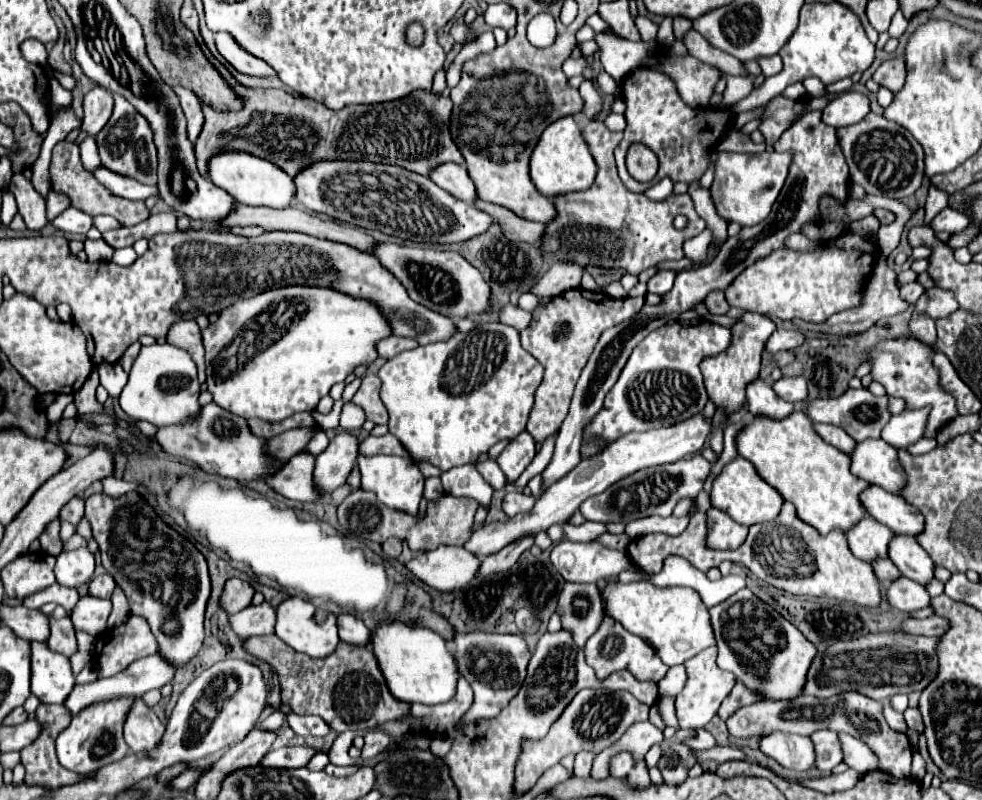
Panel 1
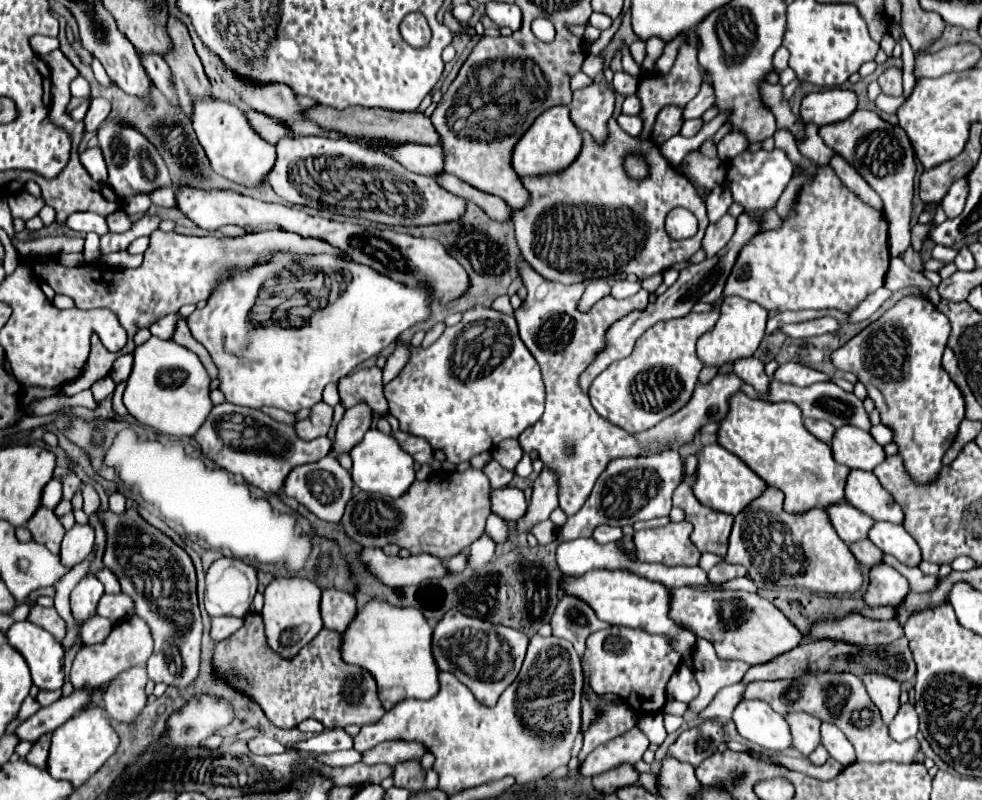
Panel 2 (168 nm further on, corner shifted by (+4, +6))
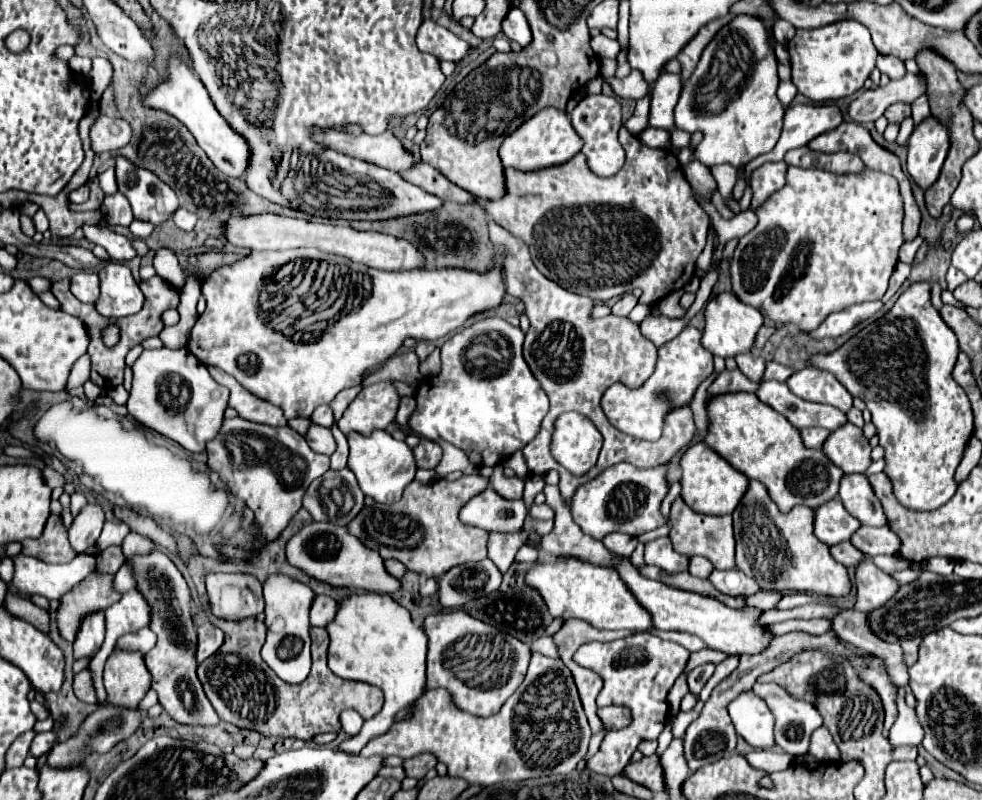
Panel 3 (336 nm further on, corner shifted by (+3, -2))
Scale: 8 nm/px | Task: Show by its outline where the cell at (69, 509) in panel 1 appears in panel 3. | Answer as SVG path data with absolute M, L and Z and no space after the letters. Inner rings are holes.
M45 467L45 469L43 469L43 479L45 479L45 483L47 483L51 489L63 487L63 485L67 483L65 477L63 477L61 473L57 473L55 469L51 469L51 467Z

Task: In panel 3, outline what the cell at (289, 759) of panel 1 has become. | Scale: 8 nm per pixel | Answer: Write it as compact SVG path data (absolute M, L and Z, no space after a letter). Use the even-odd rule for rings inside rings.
M359 593L339 603L339 611L327 627L331 645L329 645L329 669L353 681L365 681L383 691L385 703L377 717L365 721L359 735L349 737L339 743L339 749L345 753L359 753L371 737L385 733L397 713L411 705L425 693L425 657L427 657L427 635L423 627L415 625L409 611L395 603L389 595L377 593Z

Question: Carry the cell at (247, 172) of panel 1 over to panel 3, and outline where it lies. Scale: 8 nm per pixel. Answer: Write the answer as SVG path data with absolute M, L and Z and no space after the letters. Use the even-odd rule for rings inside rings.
M177 57L169 59L169 79L165 83L159 83L155 89L151 89L145 97L145 103L149 107L167 111L173 117L177 117L193 133L199 147L207 153L207 157L213 161L213 165L221 173L225 173L227 177L237 177L237 179L245 175L245 169L249 167L249 157L251 157L249 143L245 141L245 137L241 137L241 133L233 131L233 127L225 123L225 117L217 113L217 107L213 105L201 79L195 77L193 71L183 61L179 61Z

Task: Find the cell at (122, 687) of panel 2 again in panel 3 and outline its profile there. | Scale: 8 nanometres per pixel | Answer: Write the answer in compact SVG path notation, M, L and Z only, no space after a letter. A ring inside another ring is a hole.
M113 651L105 663L103 683L111 705L137 709L145 693L151 689L149 669L145 669L141 653Z

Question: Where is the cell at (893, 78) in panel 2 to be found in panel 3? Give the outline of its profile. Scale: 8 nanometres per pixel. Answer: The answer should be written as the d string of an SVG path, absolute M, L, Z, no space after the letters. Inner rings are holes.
M893 103L889 109L885 109L885 117L891 123L901 123L907 115L911 115L911 105L909 103Z

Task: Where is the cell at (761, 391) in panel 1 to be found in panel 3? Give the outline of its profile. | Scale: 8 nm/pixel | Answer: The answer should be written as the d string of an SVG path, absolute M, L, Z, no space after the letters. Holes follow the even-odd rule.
M743 353L735 357L737 367L743 375L749 377L749 381L761 381L763 371L765 371L765 361L761 357L755 357L753 353Z

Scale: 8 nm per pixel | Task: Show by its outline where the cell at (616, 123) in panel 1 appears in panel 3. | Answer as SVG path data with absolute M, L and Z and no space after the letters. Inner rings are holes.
M647 127L641 133L637 133L637 139L647 145L647 147L671 147L669 145L669 133L665 129L655 129L655 127Z

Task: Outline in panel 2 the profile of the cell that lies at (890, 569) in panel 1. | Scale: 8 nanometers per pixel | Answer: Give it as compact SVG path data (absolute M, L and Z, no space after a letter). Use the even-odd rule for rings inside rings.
M868 539L856 541L856 543L848 545L848 547L850 547L852 555L858 559L858 563L864 565L864 567L868 567L868 569L882 561L882 551L876 549L876 545L872 545L872 541L868 541Z

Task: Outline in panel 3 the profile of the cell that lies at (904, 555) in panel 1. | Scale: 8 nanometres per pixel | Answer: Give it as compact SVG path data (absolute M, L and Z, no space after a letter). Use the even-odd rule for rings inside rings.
M861 527L851 543L869 557L897 555L897 549L901 549L901 539L889 527Z

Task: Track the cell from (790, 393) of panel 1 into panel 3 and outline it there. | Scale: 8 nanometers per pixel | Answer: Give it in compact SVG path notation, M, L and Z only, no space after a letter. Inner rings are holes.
M817 367L795 371L785 383L797 397L805 401L827 403L827 405L839 407L845 413L853 405L851 393L829 371L819 371Z

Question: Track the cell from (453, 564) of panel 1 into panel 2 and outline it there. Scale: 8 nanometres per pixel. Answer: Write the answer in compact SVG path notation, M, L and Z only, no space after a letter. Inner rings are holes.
M364 547L360 551L360 561L380 583L392 589L420 585L426 579L440 579L446 575L446 567L442 565L442 561L432 555L388 557L382 549Z

